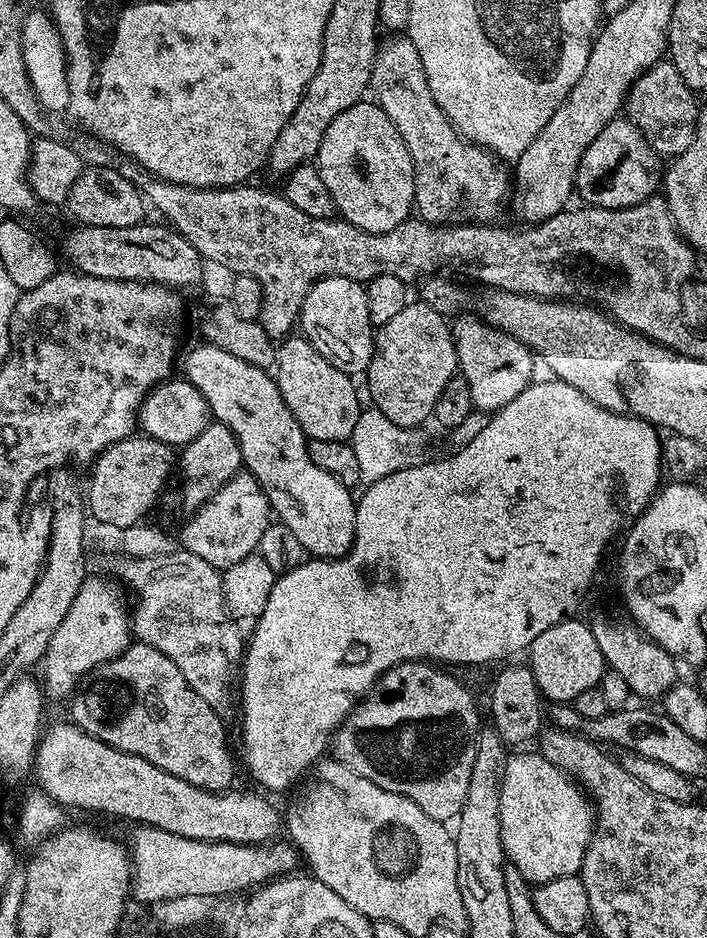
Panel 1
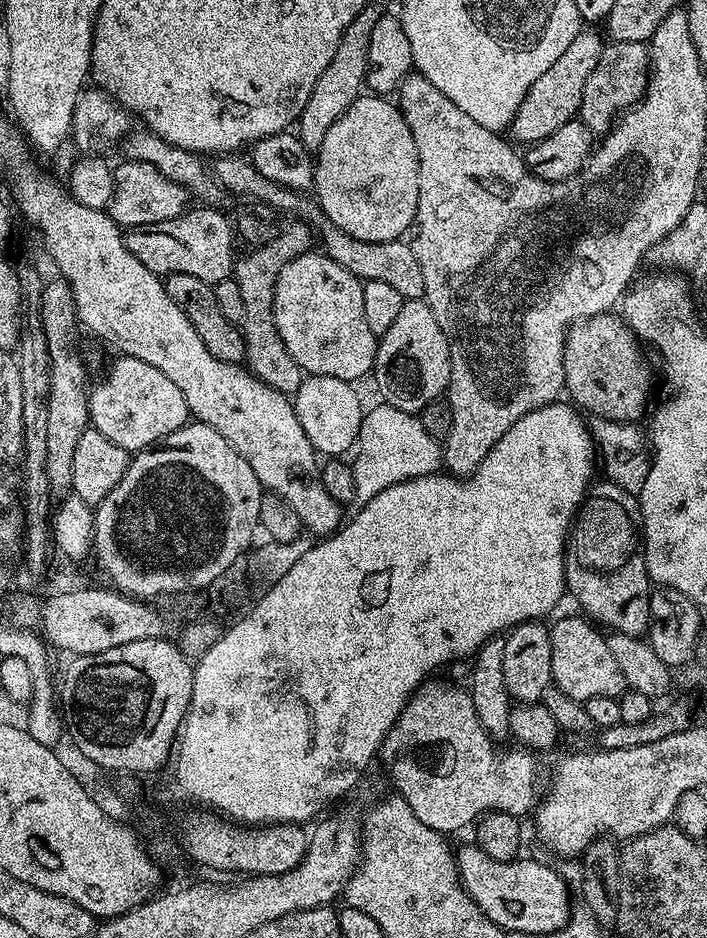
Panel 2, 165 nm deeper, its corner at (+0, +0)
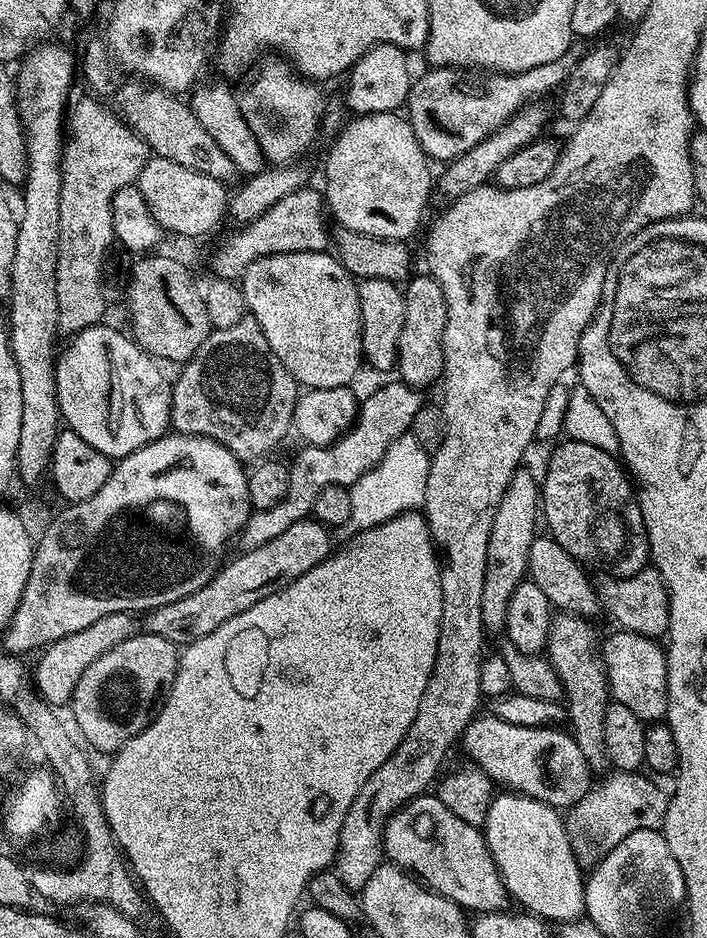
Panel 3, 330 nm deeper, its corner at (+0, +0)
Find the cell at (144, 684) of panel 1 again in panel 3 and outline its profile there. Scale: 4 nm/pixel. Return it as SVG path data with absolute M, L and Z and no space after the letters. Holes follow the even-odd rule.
M146 631L126 638L126 642L118 642L118 646L106 650L102 658L94 658L94 662L86 666L82 678L78 678L78 686L74 686L74 694L70 701L72 716L76 719L76 728L84 735L83 743L89 749L92 747L100 752L114 754L126 741L138 735L151 722L157 711L158 701L167 693L168 687L172 684L177 659L177 645Z

